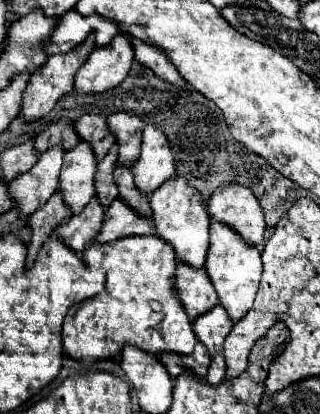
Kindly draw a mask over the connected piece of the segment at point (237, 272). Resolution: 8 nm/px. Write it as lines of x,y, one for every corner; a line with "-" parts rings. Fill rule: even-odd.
212,223
212,231
210,231
210,249
208,249
208,259
206,265
208,275
216,287
220,305
228,311
228,315
234,319
234,323
238,323
240,317
246,315
246,311
252,307
254,297
256,297
256,289
260,285
260,277
262,277
262,251
244,241
244,237
234,231
230,225
226,223

